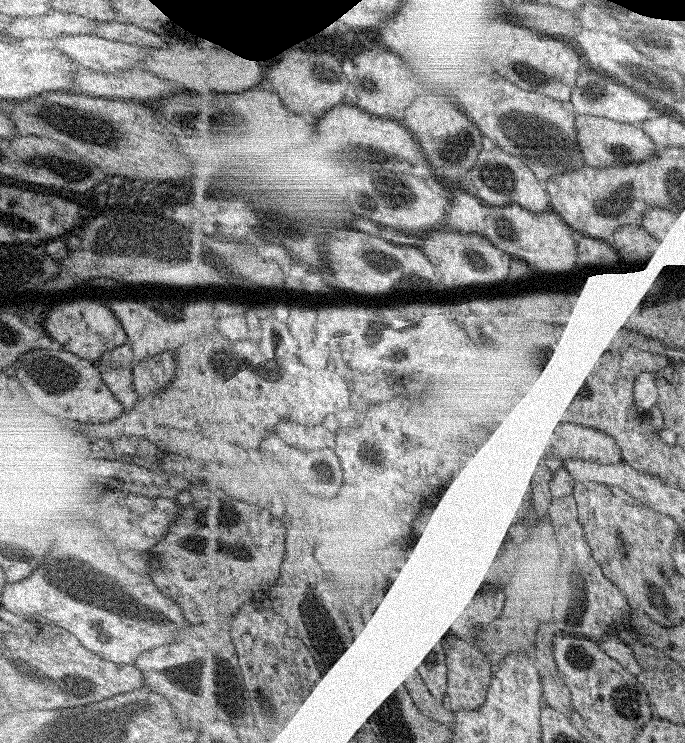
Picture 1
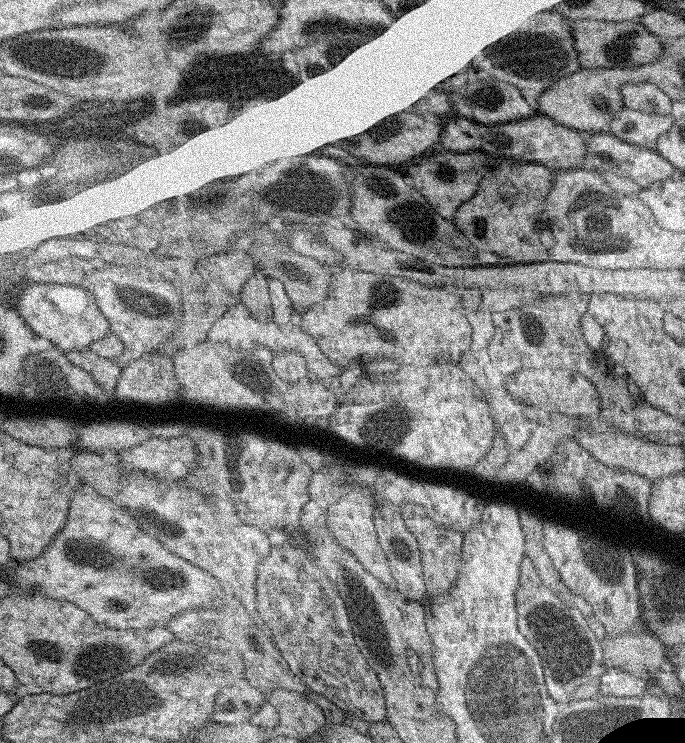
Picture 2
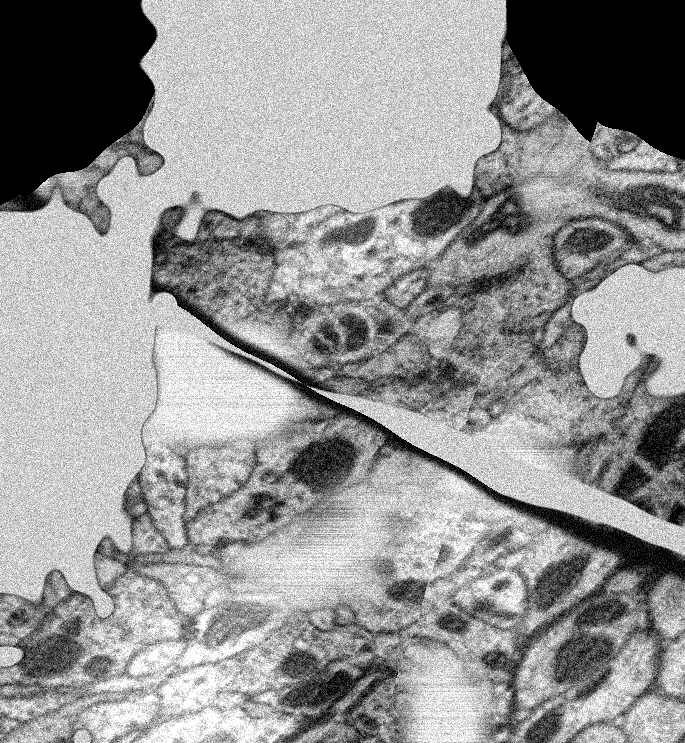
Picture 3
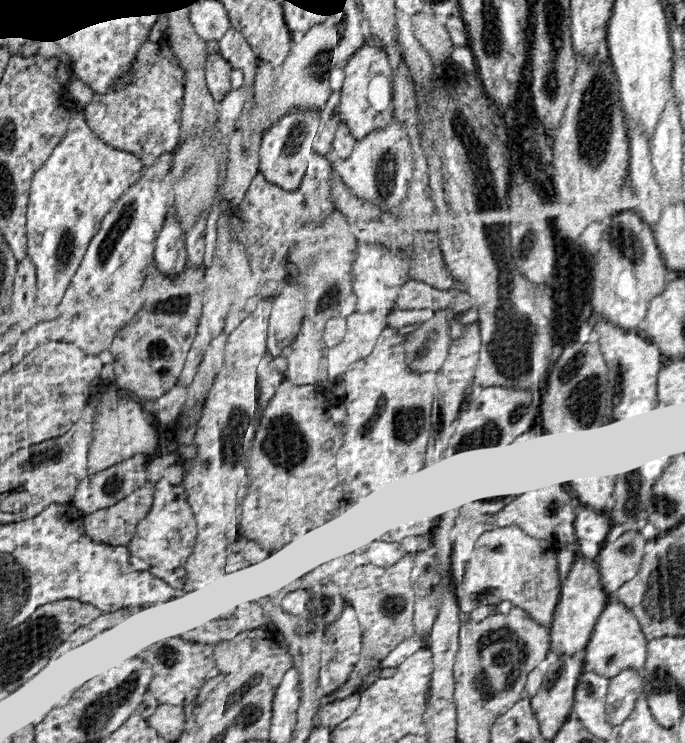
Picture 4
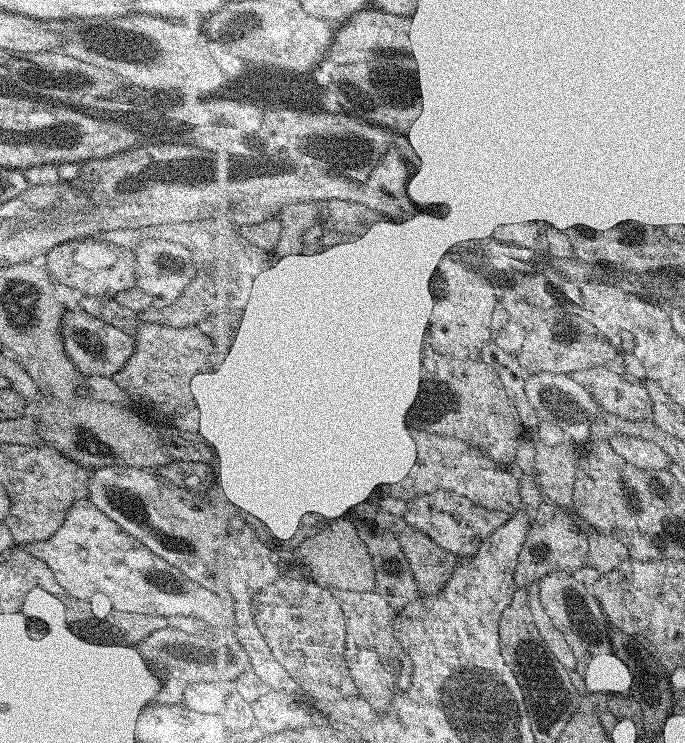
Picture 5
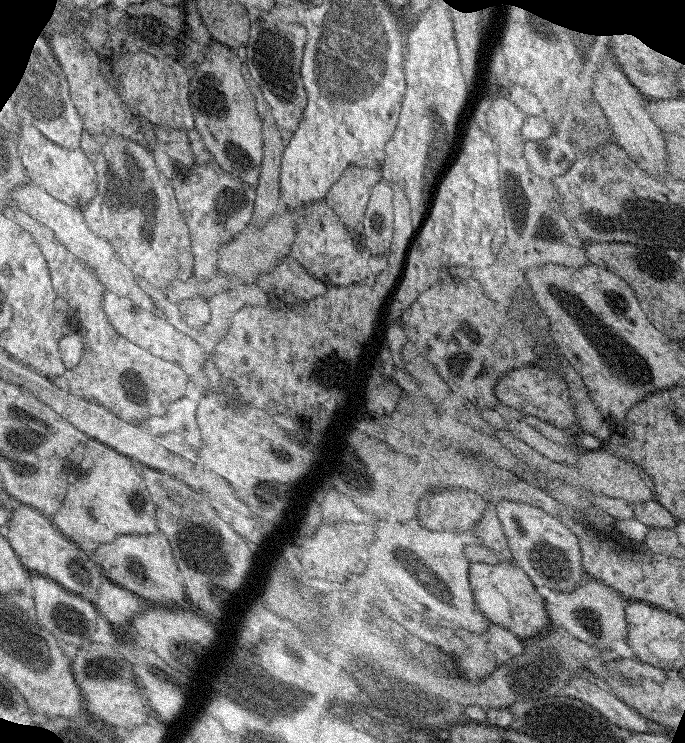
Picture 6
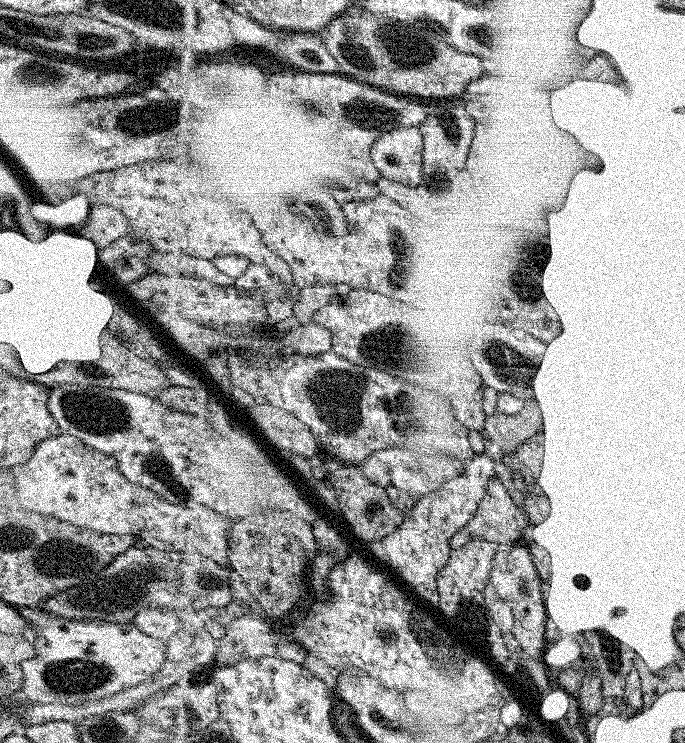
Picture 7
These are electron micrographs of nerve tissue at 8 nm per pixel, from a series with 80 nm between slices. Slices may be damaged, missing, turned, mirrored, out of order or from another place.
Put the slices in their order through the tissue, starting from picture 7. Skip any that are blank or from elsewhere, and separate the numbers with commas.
7, 3, 5, 4, 2, 6, 1

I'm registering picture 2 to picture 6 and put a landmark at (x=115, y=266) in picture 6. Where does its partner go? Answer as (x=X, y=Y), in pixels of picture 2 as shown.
(x=593, y=441)

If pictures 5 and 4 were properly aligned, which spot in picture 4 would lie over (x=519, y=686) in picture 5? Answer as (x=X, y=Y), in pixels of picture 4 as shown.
(x=16, y=624)

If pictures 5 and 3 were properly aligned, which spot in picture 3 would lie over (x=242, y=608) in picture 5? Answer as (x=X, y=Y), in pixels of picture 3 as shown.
(x=275, y=237)

